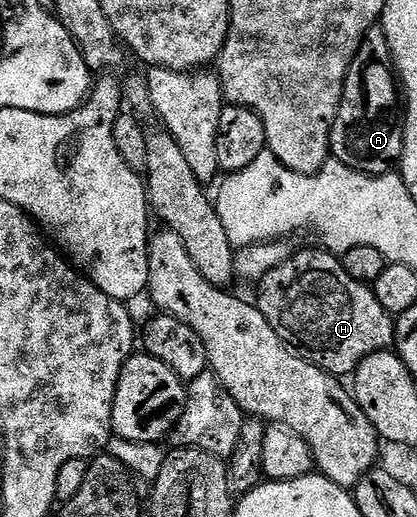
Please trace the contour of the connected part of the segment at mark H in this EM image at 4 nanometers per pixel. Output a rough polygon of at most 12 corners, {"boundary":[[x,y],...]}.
{"boundary":[[330,250],[258,283],[286,346],[327,375],[395,344],[393,316]]}

